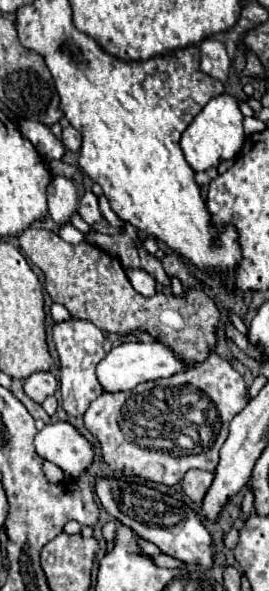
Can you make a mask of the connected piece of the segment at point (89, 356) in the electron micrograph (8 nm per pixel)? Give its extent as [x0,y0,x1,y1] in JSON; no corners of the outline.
[54,319,106,415]

